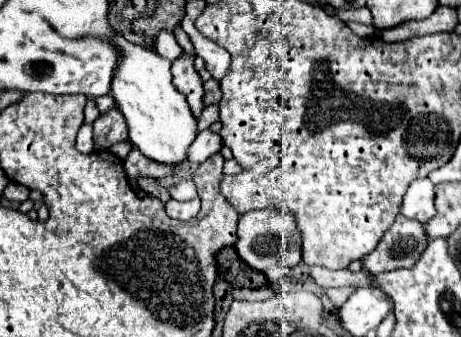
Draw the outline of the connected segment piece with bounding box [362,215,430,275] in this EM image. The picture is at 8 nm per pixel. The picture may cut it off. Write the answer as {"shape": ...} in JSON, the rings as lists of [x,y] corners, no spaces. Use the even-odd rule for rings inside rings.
{"shape":[[[396,215],[392,227],[384,233],[384,239],[380,239],[378,247],[366,255],[362,263],[374,275],[402,267],[412,269],[424,253],[424,247],[428,247],[428,241],[430,239],[422,223]]]}

